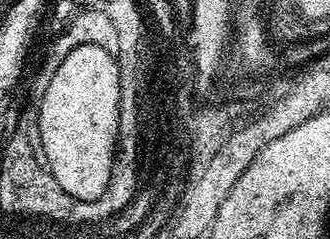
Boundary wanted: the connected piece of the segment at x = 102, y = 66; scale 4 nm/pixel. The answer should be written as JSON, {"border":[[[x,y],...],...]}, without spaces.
{"border":[[[83,44],[72,50],[56,70],[51,85],[43,95],[39,113],[43,153],[55,180],[71,198],[79,202],[98,199],[112,179],[114,158],[118,152],[117,122],[120,121],[121,64],[118,56],[99,45]]]}

